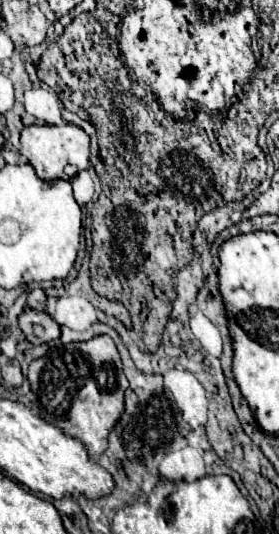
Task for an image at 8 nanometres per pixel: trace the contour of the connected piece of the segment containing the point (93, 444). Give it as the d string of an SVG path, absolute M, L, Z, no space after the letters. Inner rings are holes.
M97 335L89 341L53 347L43 357L31 361L27 379L37 397L37 415L59 427L67 437L79 439L89 457L97 459L107 449L107 435L123 413L123 393L129 387L113 339Z

